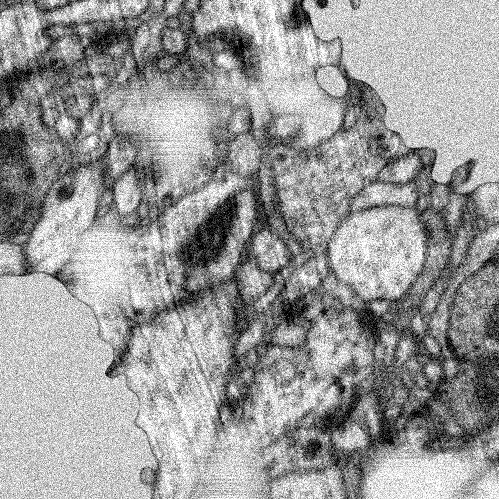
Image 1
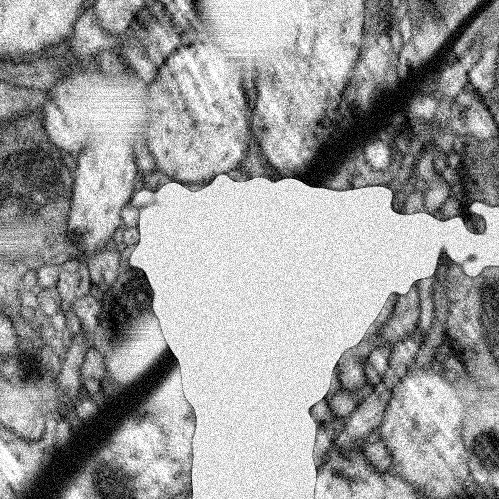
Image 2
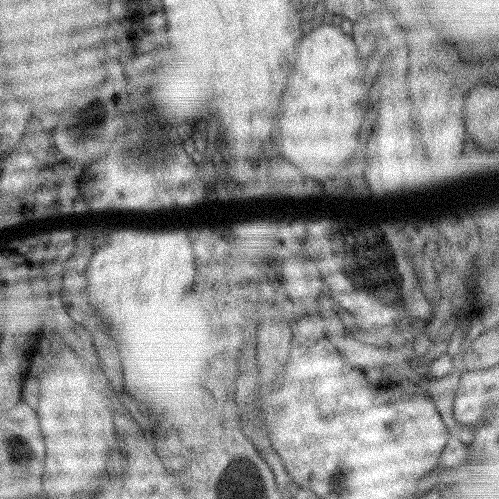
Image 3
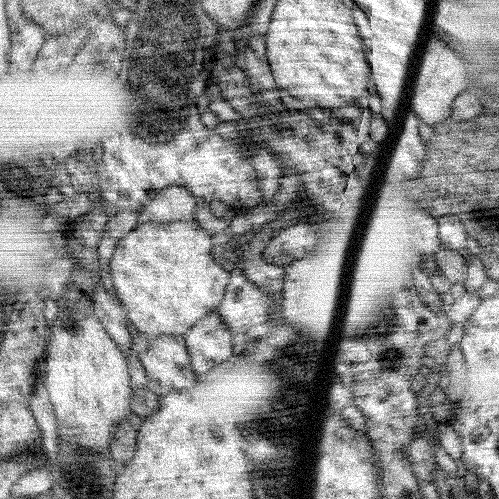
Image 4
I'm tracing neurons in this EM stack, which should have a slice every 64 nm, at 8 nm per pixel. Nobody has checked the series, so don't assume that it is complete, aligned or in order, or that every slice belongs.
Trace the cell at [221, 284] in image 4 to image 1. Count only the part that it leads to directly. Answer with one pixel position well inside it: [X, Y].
[381, 252]

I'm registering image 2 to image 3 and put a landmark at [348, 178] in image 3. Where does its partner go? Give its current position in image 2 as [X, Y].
[157, 175]

